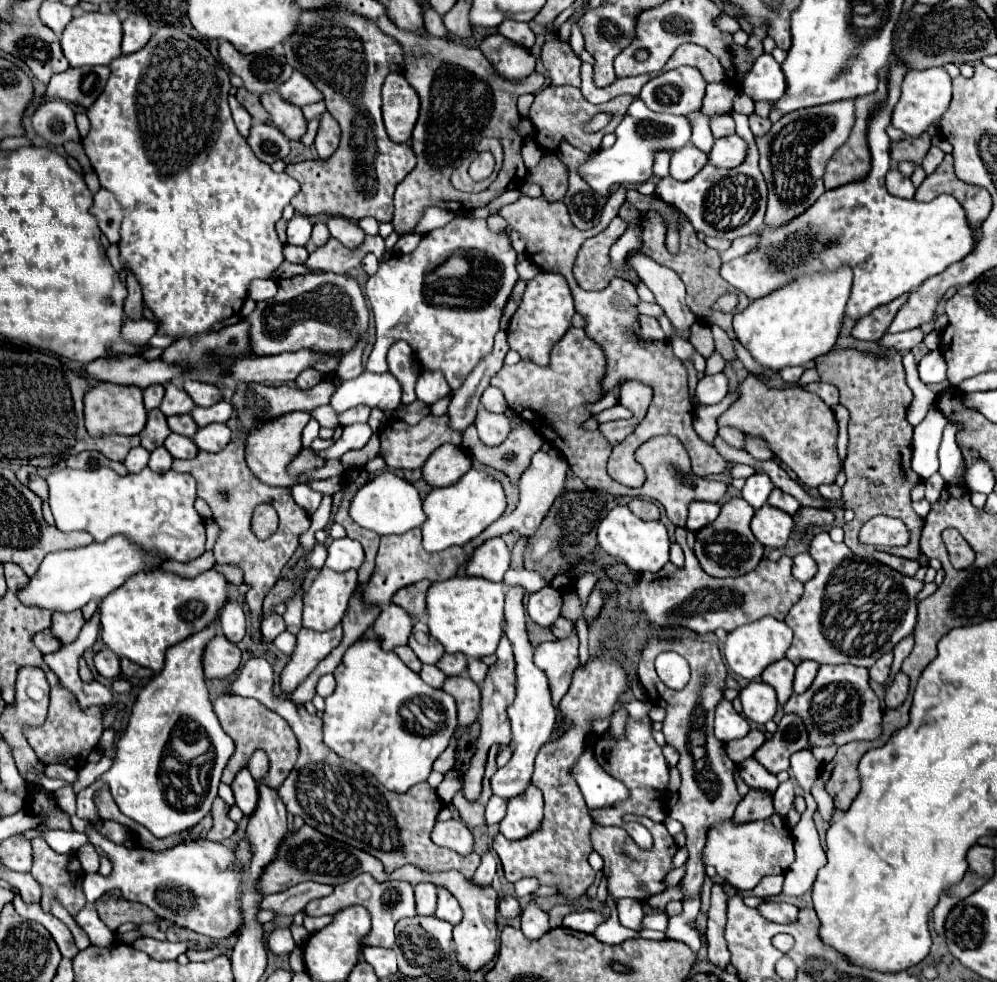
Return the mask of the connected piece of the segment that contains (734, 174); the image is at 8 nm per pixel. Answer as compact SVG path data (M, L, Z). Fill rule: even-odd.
M732 112L732 118L736 122L736 134L748 144L744 164L732 170L714 168L712 164L706 164L688 182L678 182L668 176L668 178L662 178L656 186L656 196L680 208L686 214L686 218L692 222L696 232L702 232L706 236L716 236L716 238L726 238L726 240L736 240L740 236L760 232L764 226L764 214L766 214L766 182L758 168L758 146L748 128L748 116ZM734 214L736 214L736 226L732 224Z

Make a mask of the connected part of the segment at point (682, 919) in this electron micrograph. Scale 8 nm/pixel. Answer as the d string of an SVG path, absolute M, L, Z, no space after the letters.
M698 898L686 900L686 902L684 902L684 910L682 910L680 914L668 916L666 938L686 942L690 948L700 950L700 944L702 944L702 942L700 942L700 934L698 934L698 930L694 928L698 910L700 910L700 900L698 900Z

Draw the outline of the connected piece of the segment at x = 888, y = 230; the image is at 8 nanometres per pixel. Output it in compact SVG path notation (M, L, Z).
M902 20L896 32L894 50L886 66L888 96L878 104L868 118L868 148L872 156L866 178L848 182L834 190L826 190L800 218L778 226L776 230L762 230L760 246L748 254L722 264L722 278L744 292L748 300L758 300L780 286L794 282L800 274L828 272L840 266L850 266L854 272L852 294L846 306L846 318L858 320L868 316L874 308L884 306L904 292L912 292L926 278L940 274L950 264L962 260L976 246L978 234L972 232L964 208L956 198L942 194L932 202L902 200L890 196L885 176L891 168L892 140L886 134L892 110L900 98L900 86L908 66L898 56L898 36L902 34Z

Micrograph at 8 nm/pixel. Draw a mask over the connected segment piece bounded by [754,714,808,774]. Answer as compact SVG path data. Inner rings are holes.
M784 714L778 724L776 734L762 744L754 758L772 774L788 770L790 754L808 746L808 730L804 730L804 722L796 718L796 714Z

